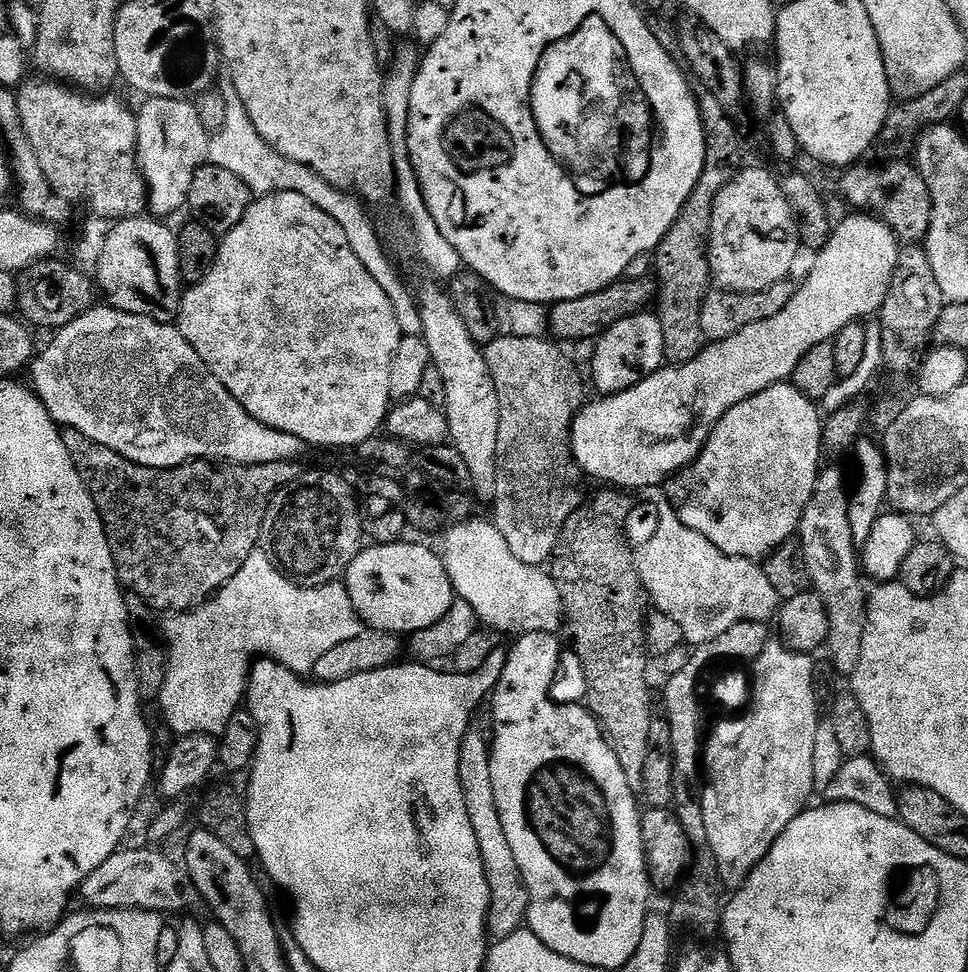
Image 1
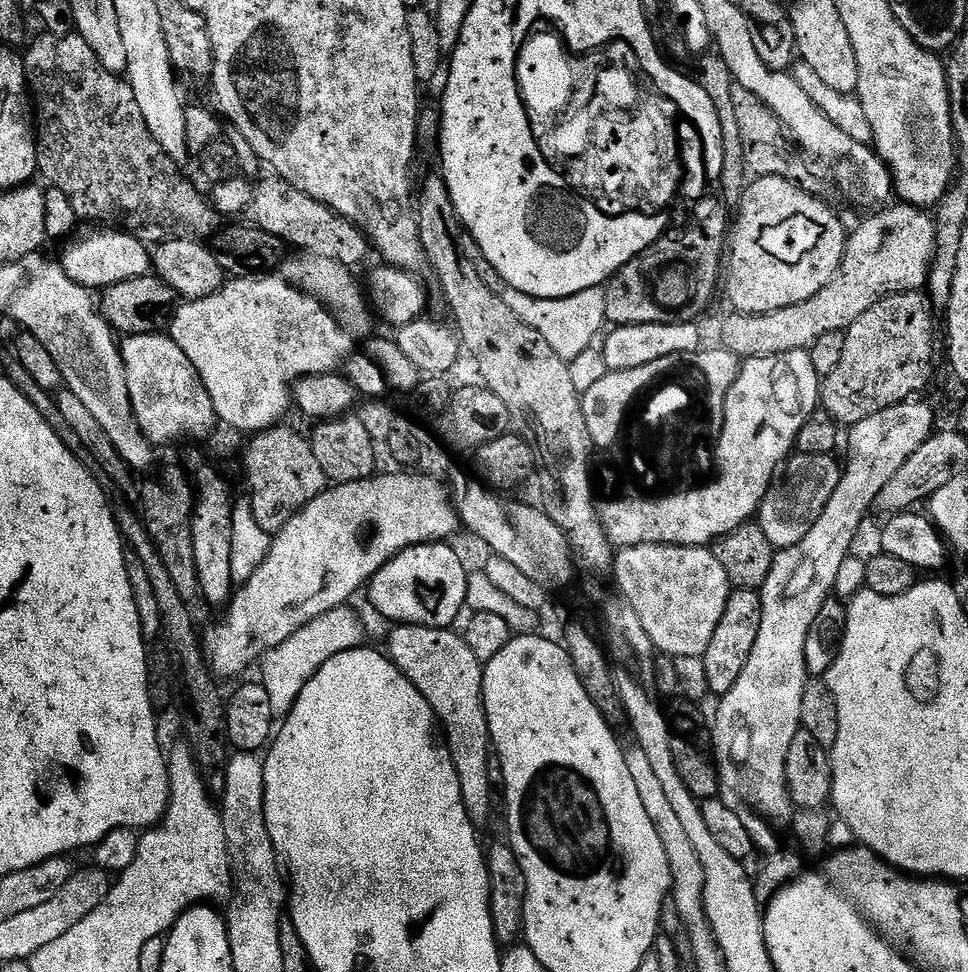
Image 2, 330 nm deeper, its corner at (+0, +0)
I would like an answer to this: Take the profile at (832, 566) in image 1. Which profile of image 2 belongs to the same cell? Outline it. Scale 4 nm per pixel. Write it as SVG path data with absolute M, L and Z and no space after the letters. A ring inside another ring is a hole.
M795 453L779 473L778 479L768 487L760 503L756 523L773 549L797 545L810 534L811 528L818 522L826 503L841 481L843 469L841 463L836 462L836 458L831 453L826 455Z

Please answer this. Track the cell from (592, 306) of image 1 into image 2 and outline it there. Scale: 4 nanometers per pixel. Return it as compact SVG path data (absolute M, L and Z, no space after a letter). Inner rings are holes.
M723 199L700 200L697 204L692 204L688 208L688 217L684 220L681 228L673 227L667 234L661 235L660 239L655 240L652 245L642 254L638 254L626 266L622 266L619 272L608 281L606 285L606 316L607 323L612 326L638 326L639 324L690 324L699 321L700 315L708 308L708 303L712 300L712 295L716 292L716 283L721 283L722 269L726 264L726 245L730 240L730 208Z

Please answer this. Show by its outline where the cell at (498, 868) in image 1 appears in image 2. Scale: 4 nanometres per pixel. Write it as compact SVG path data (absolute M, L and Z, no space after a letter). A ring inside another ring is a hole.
M401 624L393 629L388 636L386 655L394 666L398 666L402 675L410 678L410 682L414 682L422 698L430 702L432 712L442 725L442 736L450 750L454 770L458 770L458 786L462 786L462 802L472 823L483 826L492 812L492 772L494 776L493 761L492 764L488 761L490 737L484 709L484 664L478 658L474 658L474 650L470 650L470 646L459 631L446 628L419 628L417 624Z

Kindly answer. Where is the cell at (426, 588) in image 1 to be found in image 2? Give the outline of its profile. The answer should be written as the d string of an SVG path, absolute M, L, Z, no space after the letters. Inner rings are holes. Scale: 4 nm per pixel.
M448 542L416 544L386 562L386 566L372 576L366 588L377 614L396 620L392 622L397 625L417 624L419 628L451 629L468 603L470 575L452 546Z

